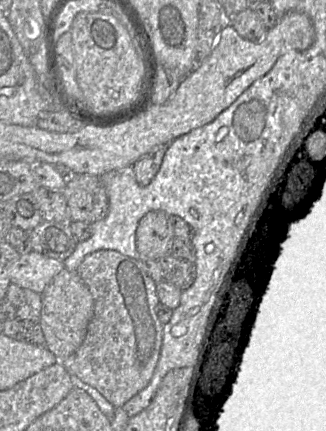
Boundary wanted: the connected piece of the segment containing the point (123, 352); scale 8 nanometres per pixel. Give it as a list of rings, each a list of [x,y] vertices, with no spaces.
[[[98,250],[87,255],[77,273],[93,297],[94,314],[83,343],[62,363],[71,375],[94,387],[116,408],[121,408],[147,386],[160,356],[163,325],[157,315],[159,299],[156,283],[148,275],[142,260],[127,257],[114,250]]]

